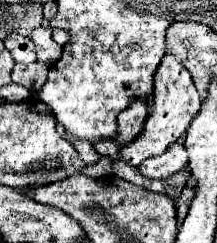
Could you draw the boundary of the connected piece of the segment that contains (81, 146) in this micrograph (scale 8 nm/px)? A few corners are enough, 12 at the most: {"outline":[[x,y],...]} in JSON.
{"outline":[[69,132],[65,136],[71,140],[79,158],[85,164],[95,164],[99,154],[87,140],[77,140]]}

